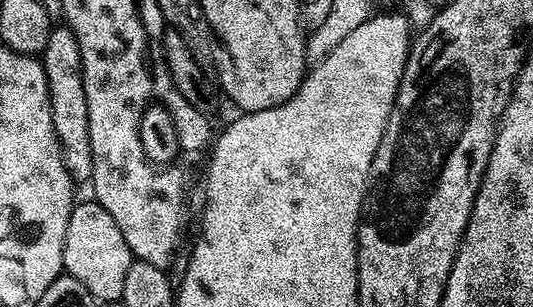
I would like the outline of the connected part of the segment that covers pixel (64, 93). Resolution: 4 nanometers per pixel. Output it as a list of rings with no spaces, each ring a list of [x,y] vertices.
[[[65,27],[51,28],[40,60],[48,79],[52,127],[56,127],[56,139],[62,148],[64,167],[68,167],[75,182],[89,182],[92,175],[92,143],[88,139],[88,99],[84,99],[80,43],[76,43],[76,35],[72,35],[72,31]]]

